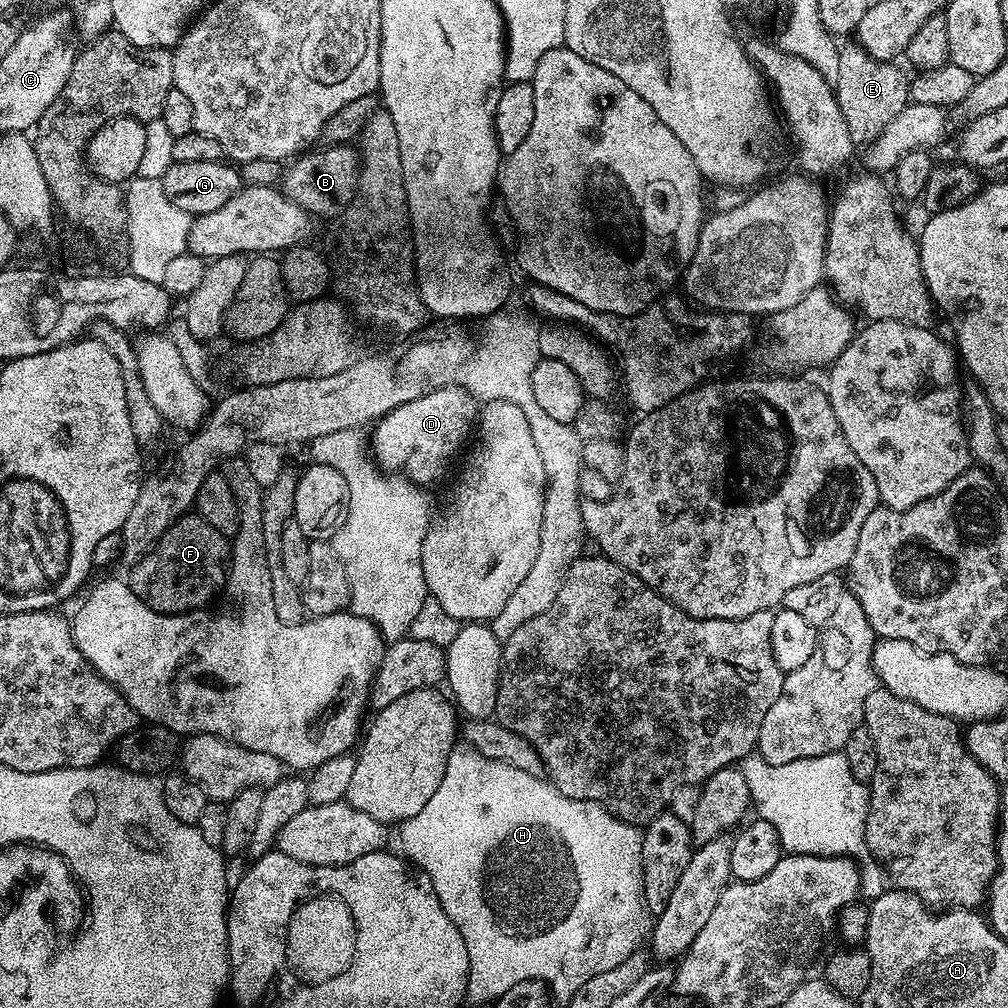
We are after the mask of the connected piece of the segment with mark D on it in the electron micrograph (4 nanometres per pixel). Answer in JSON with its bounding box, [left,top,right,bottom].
[370,386,478,484]

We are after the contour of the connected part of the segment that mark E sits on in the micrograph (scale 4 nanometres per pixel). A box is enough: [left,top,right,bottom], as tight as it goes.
[834,42,910,146]

